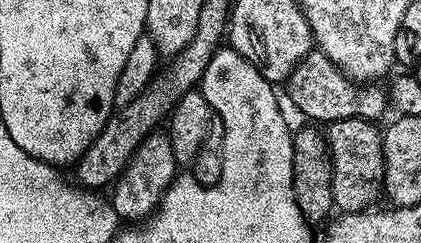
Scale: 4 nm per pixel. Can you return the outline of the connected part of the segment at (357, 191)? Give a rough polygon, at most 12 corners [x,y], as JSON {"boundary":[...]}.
{"boundary":[[326,125],[333,198],[366,212],[383,186],[383,132]]}

